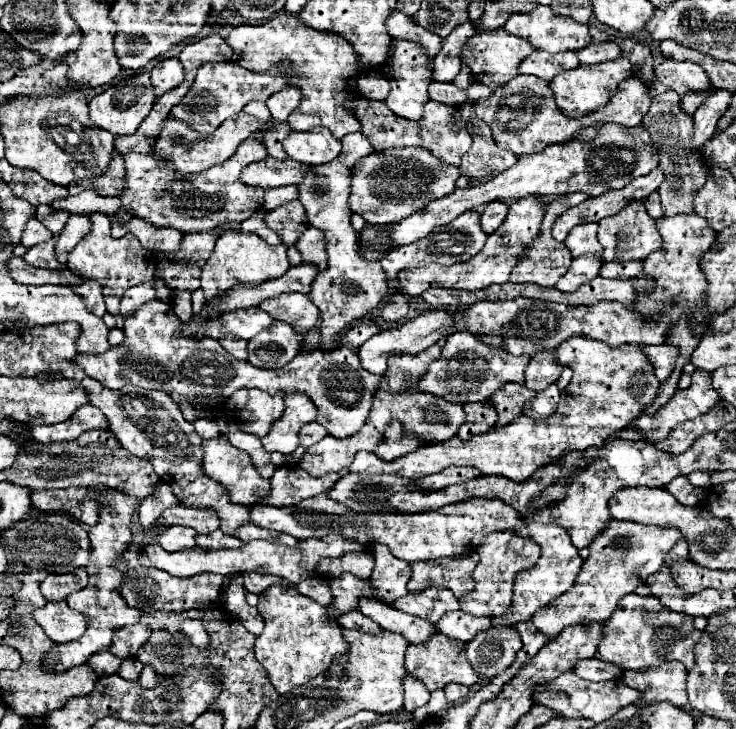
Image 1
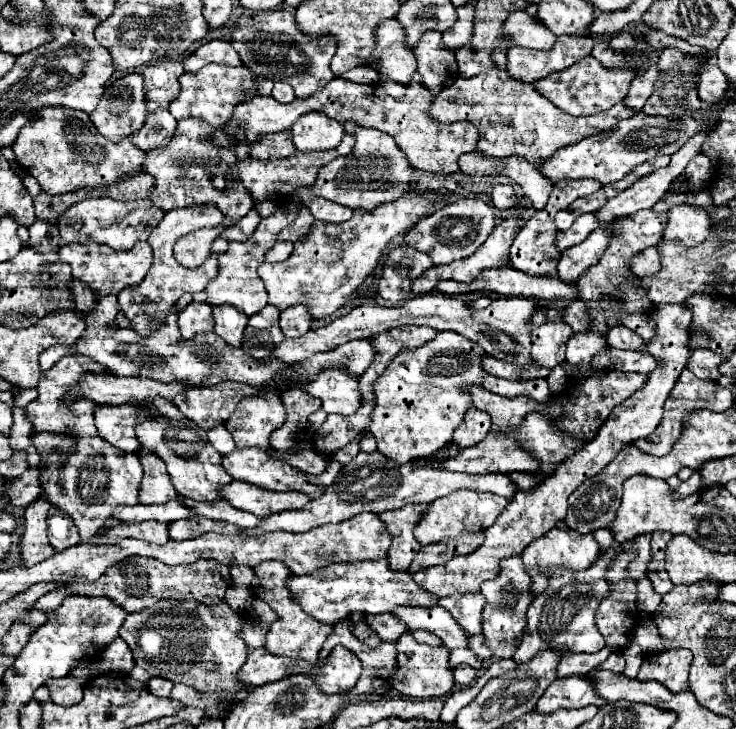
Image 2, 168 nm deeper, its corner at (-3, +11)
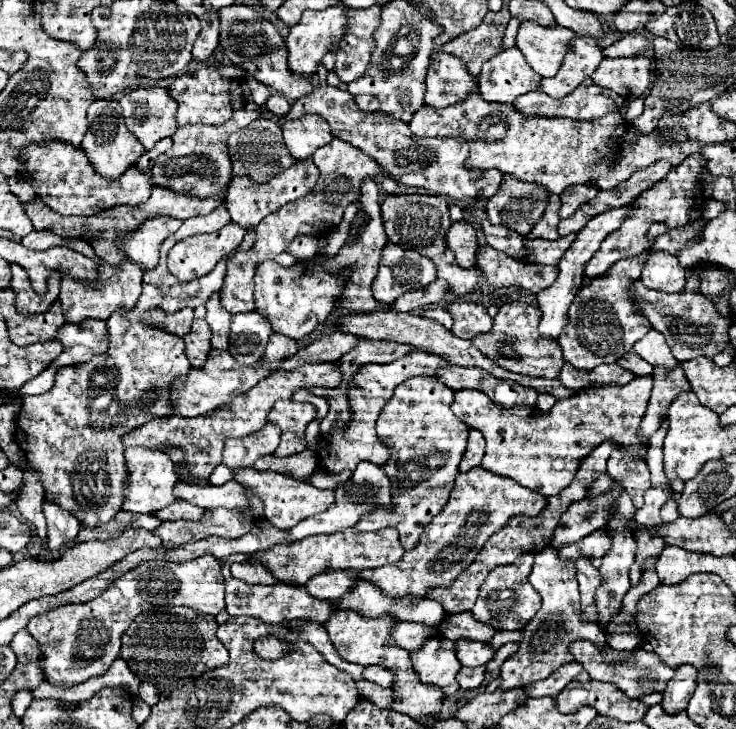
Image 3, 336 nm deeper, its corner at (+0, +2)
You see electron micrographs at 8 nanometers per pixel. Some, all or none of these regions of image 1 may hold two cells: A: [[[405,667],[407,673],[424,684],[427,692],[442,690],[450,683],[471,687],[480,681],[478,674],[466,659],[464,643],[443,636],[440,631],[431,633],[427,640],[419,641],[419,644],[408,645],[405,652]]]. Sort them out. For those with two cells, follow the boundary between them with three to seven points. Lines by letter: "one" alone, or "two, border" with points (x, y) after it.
A: one

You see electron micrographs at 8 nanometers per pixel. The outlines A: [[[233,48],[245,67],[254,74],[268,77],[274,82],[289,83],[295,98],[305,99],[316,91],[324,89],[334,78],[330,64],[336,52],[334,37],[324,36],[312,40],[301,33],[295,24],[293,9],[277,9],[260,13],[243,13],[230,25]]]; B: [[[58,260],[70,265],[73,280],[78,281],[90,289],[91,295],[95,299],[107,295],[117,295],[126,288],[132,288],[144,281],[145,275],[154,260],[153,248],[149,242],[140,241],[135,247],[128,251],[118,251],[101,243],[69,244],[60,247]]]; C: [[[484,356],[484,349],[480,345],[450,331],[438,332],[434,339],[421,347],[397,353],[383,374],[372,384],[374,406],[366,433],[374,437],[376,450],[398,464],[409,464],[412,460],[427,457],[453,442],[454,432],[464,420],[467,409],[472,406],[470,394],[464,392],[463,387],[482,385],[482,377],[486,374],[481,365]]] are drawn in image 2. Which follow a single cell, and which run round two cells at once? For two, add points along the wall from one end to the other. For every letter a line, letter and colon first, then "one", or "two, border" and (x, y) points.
A: one
B: one
C: one

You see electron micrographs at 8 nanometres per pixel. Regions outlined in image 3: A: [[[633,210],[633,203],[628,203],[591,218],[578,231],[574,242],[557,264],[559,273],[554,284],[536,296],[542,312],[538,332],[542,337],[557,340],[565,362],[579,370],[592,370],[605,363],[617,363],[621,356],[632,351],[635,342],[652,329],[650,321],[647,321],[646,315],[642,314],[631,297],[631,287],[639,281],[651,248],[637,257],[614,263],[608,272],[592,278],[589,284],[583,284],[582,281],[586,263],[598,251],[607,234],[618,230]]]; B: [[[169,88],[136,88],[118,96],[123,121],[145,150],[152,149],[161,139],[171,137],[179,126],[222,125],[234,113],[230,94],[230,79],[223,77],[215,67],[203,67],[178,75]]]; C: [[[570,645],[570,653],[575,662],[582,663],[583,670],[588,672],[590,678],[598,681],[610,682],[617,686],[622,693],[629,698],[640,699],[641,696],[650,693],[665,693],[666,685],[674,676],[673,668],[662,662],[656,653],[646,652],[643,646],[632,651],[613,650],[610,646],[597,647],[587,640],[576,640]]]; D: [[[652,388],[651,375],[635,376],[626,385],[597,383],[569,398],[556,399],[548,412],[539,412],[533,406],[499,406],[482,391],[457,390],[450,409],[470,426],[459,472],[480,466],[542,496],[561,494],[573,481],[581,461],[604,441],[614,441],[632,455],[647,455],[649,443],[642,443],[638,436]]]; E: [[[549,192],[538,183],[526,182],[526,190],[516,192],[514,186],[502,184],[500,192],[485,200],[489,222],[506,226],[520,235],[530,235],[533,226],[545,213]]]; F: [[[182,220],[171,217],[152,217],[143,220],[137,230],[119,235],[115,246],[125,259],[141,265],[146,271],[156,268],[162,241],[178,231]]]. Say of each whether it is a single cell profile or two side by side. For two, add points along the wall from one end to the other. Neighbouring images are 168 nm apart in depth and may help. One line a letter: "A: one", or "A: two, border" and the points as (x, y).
A: two, border (582, 283), (570, 302), (567, 309), (568, 321), (557, 339)
B: two, border (169, 88), (169, 95), (176, 103), (175, 122), (178, 126)
C: one
D: two, border (470, 426), (472, 425), (476, 428), (484, 437), (484, 452), (479, 463), (480, 465)
E: one
F: one

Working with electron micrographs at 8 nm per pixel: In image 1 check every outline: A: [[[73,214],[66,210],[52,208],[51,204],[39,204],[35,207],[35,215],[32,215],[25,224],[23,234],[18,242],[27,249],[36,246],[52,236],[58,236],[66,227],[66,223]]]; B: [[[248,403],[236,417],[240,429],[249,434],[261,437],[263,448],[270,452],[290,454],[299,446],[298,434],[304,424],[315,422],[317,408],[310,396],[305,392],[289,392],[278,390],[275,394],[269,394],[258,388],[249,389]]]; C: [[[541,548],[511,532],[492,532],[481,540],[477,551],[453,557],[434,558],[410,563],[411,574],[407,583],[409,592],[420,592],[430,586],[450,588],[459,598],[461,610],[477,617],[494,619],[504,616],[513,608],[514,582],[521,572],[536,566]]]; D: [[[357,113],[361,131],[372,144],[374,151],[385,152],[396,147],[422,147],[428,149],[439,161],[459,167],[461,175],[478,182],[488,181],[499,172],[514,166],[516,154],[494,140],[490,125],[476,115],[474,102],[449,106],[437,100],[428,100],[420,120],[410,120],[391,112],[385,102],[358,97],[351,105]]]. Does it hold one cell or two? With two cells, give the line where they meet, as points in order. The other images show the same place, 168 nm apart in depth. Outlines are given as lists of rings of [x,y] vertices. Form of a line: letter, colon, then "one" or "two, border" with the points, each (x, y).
A: two, border (36, 215), (37, 219), (53, 235)
B: two, border (287, 393), (284, 396), (284, 408), (281, 416), (271, 424), (269, 430), (261, 437)
C: two, border (477, 550), (479, 559), (472, 572), (473, 588), (459, 599)
D: two, border (457, 107), (458, 114), (472, 140), (469, 150), (460, 159), (459, 167)

